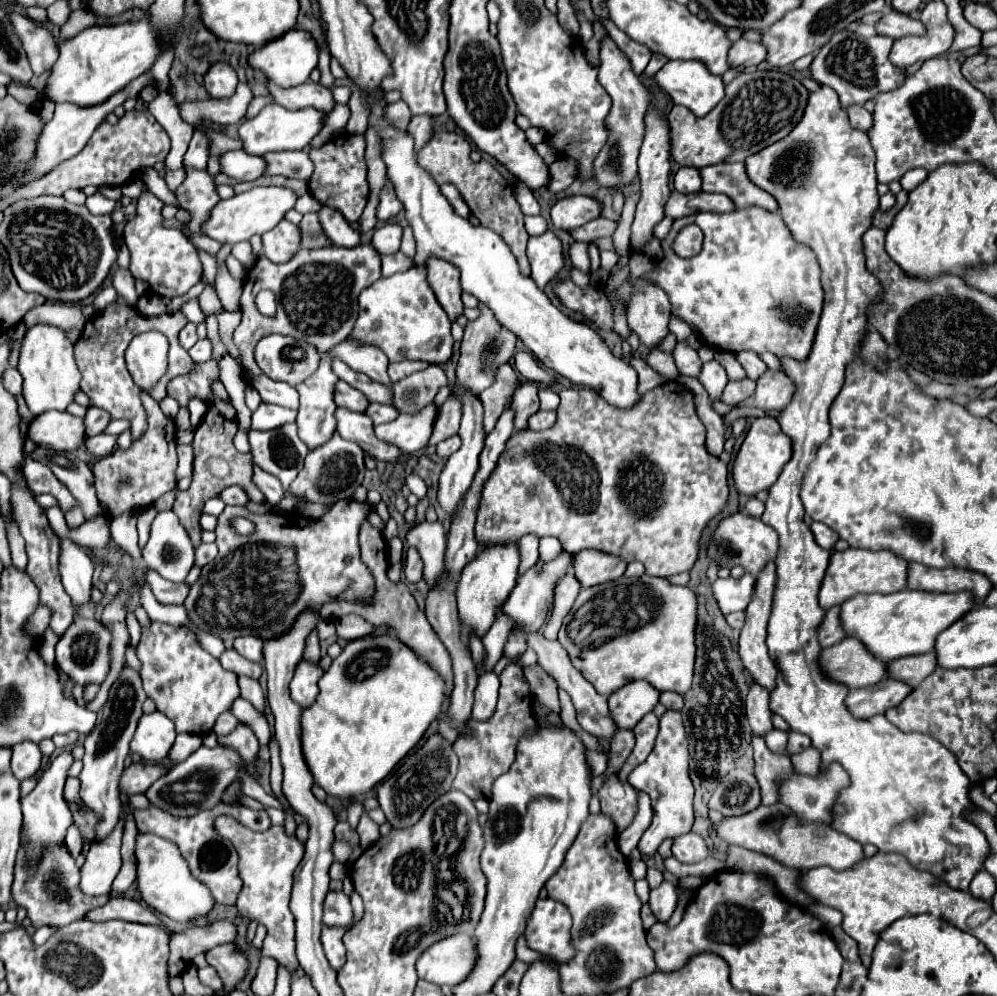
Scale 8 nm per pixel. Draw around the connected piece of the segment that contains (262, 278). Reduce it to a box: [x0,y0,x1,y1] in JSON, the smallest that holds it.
[233,244,381,410]

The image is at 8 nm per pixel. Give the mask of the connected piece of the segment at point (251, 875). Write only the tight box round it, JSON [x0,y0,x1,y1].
[215,816,303,972]

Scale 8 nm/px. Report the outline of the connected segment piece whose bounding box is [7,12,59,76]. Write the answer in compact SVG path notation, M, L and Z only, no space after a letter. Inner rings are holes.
M9 12L7 16L29 58L31 70L37 76L43 72L49 72L59 56L59 50L55 46L55 38L51 36L51 32L45 26L35 24L33 20L29 20L27 16L21 16L17 12Z

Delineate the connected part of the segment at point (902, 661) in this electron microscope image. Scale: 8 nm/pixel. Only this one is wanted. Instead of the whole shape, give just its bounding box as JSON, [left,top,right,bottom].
[889,654,937,686]

